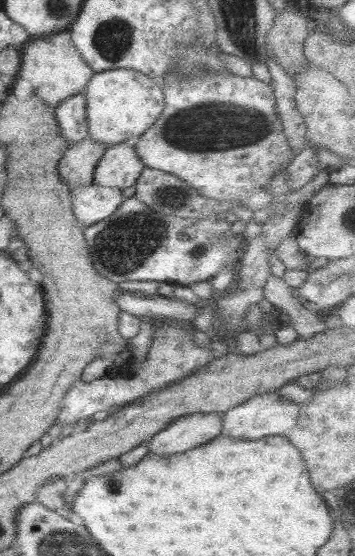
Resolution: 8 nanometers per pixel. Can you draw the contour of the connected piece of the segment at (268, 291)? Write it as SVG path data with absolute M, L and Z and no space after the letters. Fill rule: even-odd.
M269 274L263 283L262 295L274 308L275 314L291 325L297 339L307 339L325 330L323 320L317 317L317 313L310 313L298 303L281 277Z

